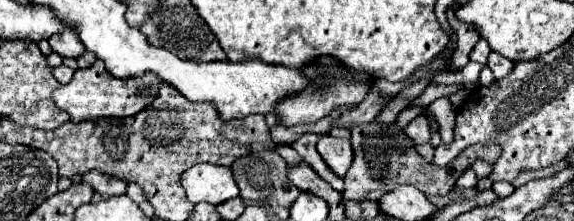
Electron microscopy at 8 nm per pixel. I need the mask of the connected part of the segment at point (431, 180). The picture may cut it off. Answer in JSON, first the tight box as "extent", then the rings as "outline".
{"extent":[343,123,501,201],"outline":[[[363,123],[363,125],[353,125],[351,127],[351,147],[353,147],[353,163],[345,175],[345,189],[343,197],[345,199],[371,199],[377,201],[383,193],[389,189],[395,189],[397,185],[415,185],[419,191],[425,195],[445,195],[453,189],[455,181],[459,175],[473,165],[475,159],[485,159],[489,163],[495,163],[497,157],[501,155],[501,145],[485,145],[485,149],[477,149],[477,145],[471,145],[463,149],[447,167],[437,167],[435,163],[427,163],[415,149],[415,145],[409,145],[403,149],[403,141],[411,141],[403,129],[393,125],[383,125],[383,123]]]}

